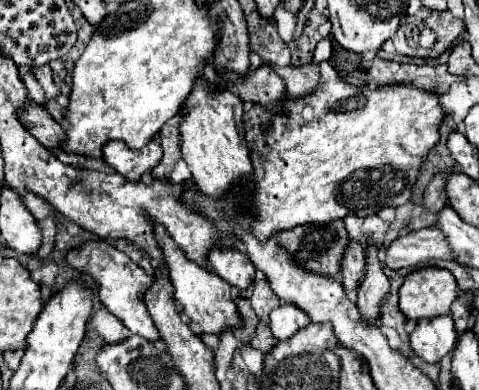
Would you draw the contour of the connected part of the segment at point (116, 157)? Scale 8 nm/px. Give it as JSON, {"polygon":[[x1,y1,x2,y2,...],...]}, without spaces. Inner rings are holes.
{"polygon":[[154,139,142,149,128,149,124,141,110,141,102,149,102,159,122,177,128,177,128,181,140,181,142,173,154,169,160,157,162,149,160,143,156,143]]}

